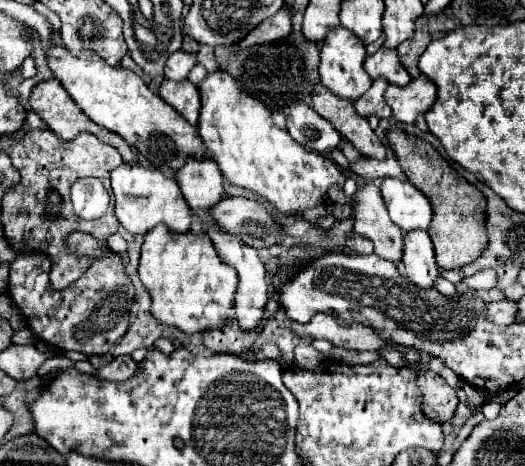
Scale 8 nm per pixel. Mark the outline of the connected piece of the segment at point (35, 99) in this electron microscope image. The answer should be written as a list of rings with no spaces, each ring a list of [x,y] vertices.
[[[53,77],[53,79],[47,79],[47,81],[41,81],[41,83],[37,83],[37,85],[33,87],[31,97],[29,97],[29,105],[31,105],[31,109],[45,121],[45,125],[47,125],[57,137],[61,137],[61,139],[73,139],[73,137],[77,137],[77,133],[93,133],[93,135],[95,135],[97,139],[101,139],[103,143],[115,147],[115,149],[121,153],[121,157],[123,157],[125,163],[133,163],[133,161],[135,161],[133,147],[129,147],[123,137],[117,137],[117,133],[109,133],[107,129],[101,129],[101,125],[89,121],[89,119],[85,117],[85,113],[81,113],[81,107],[73,101],[73,97],[69,97],[69,93],[65,93],[63,85],[61,85],[55,77]]]

